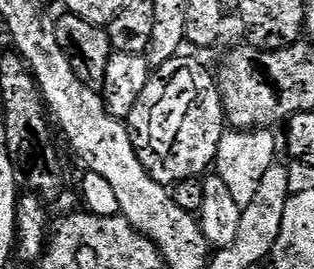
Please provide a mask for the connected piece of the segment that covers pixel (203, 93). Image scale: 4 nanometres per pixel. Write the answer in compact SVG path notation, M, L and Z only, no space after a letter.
M189 55L189 63L193 63L193 65L191 67L173 67L173 69L187 69L189 71L189 75L193 77L195 93L187 101L184 109L181 109L181 115L177 115L175 119L169 119L171 125L169 127L165 125L163 127L165 131L155 131L153 139L157 139L157 147L153 147L143 133L143 125L145 125L143 117L145 115L141 115L141 133L139 133L137 125L133 123L135 111L139 107L138 103L145 103L143 97L147 93L146 88L139 94L135 105L133 105L125 120L140 163L147 169L148 175L153 180L168 187L172 187L180 180L202 176L209 169L207 167L212 162L213 164L216 162L221 151L223 137L227 131L225 108L222 105L221 90L214 72L212 75L198 56Z

